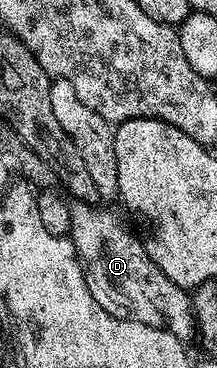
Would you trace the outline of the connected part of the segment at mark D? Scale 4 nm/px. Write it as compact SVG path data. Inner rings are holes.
M73 201L70 205L70 216L72 217L72 243L76 246L76 257L80 259L91 285L95 287L101 295L113 298L120 306L125 306L125 311L130 312L131 317L136 321L146 324L150 328L158 328L173 334L175 338L188 340L188 337L197 333L196 316L192 310L192 300L189 291L183 290L174 280L158 268L150 260L146 252L143 241L139 237L135 238L114 215L108 210L99 210L99 205L90 202Z

